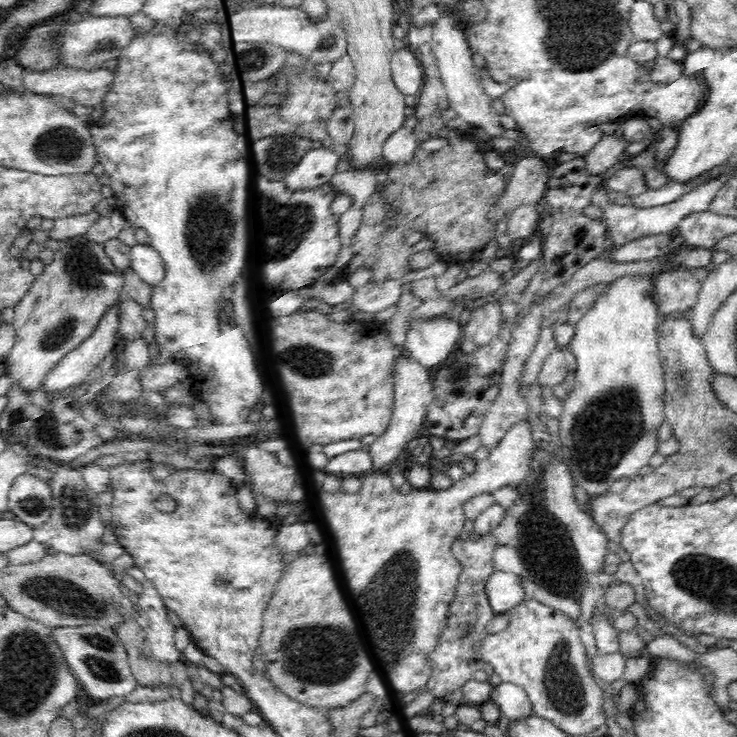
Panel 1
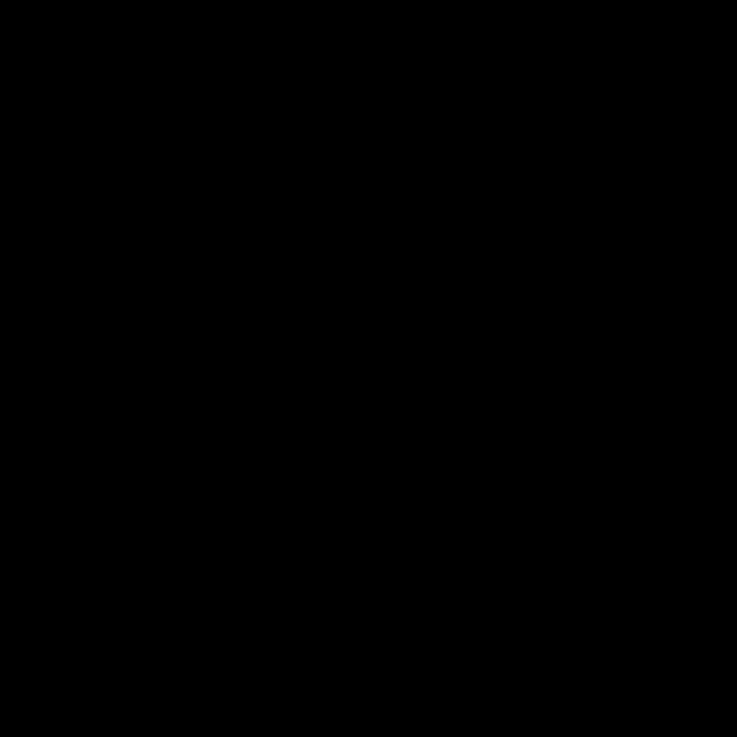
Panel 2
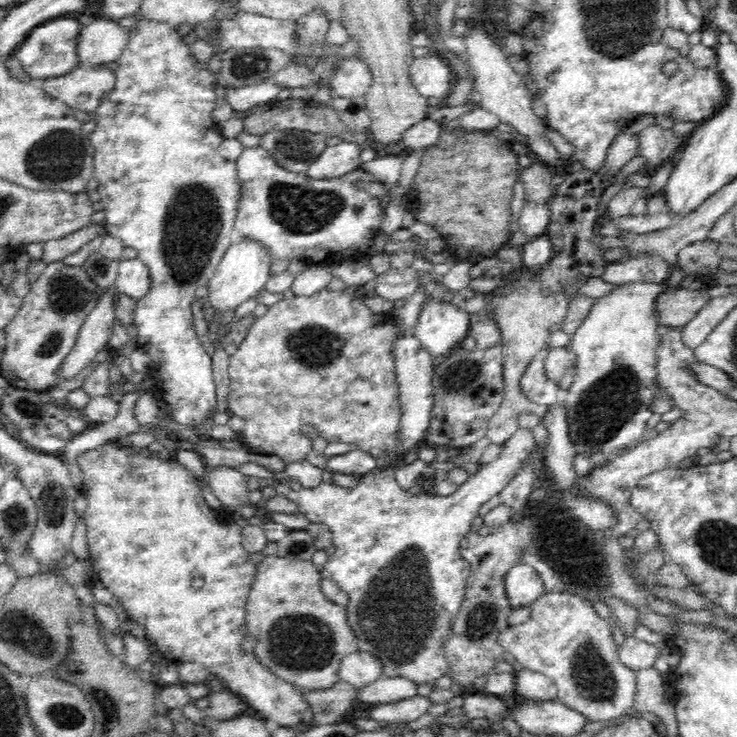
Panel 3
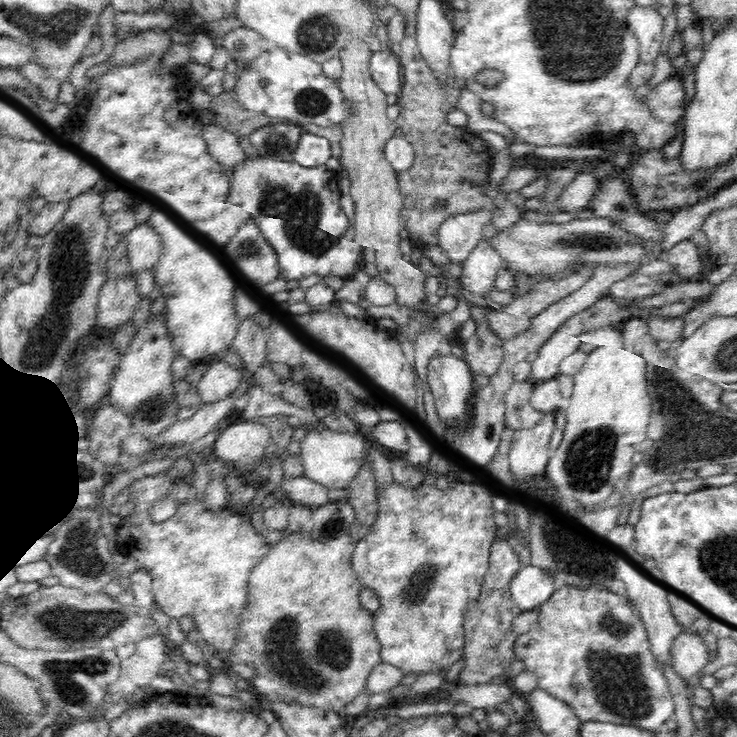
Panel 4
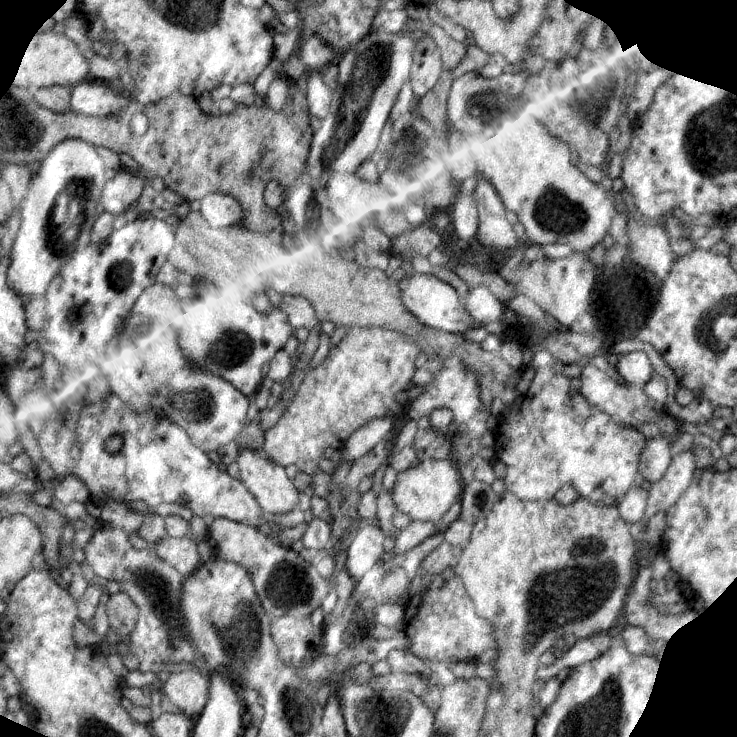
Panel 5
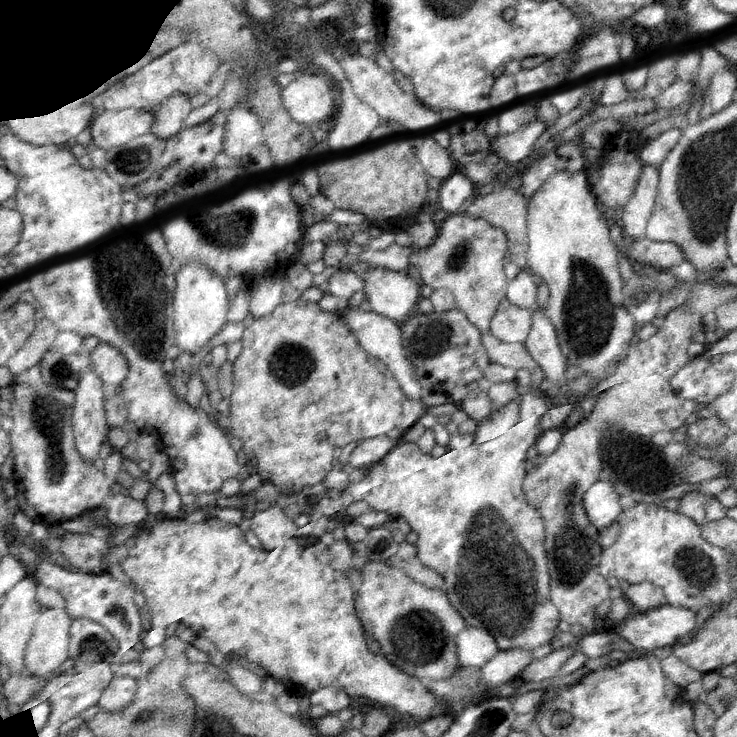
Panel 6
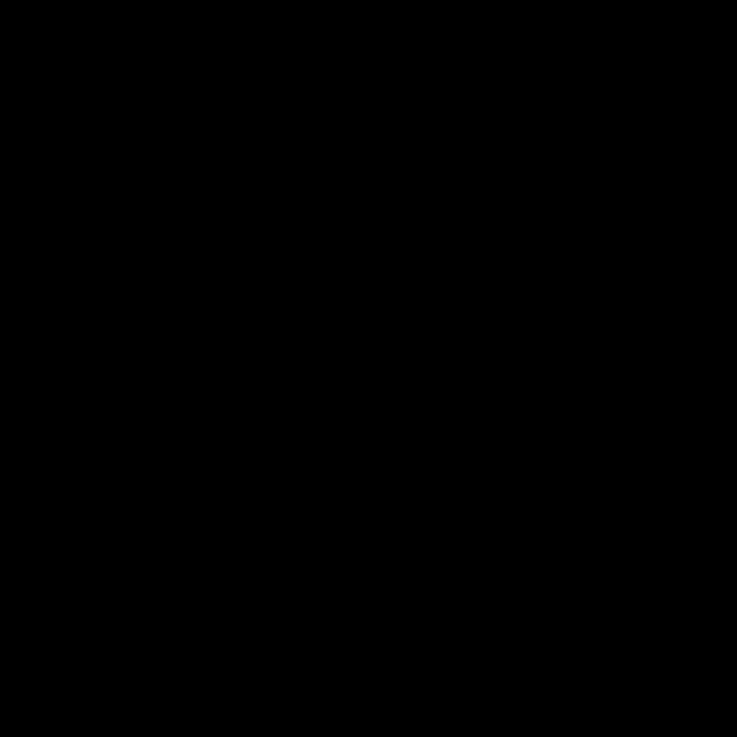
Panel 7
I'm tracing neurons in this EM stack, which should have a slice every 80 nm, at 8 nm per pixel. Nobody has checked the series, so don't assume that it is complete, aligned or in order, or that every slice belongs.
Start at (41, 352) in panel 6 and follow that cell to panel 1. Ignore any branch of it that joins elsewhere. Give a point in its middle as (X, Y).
(75, 225)

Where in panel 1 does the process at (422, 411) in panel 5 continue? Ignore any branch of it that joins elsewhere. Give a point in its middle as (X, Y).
(414, 388)

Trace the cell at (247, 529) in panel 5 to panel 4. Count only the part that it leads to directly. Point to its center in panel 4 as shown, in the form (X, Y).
(142, 386)

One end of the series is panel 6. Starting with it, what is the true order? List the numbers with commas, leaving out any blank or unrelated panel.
6, 3, 1, 4, 5

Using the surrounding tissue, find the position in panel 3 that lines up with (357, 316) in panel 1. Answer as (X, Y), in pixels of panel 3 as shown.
(376, 299)

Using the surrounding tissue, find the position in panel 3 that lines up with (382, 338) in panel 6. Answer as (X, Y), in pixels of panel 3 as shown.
(410, 356)

